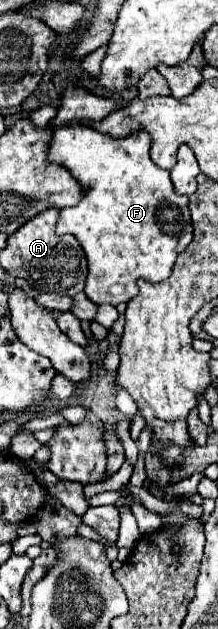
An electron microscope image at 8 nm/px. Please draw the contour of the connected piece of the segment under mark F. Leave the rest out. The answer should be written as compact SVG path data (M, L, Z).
M69 87L59 101L57 117L49 123L55 127L49 161L67 167L81 185L89 187L75 207L61 209L57 235L71 233L83 247L89 263L85 295L97 305L131 301L139 291L137 279L165 281L177 255L193 239L187 197L177 195L169 171L151 161L151 141L145 131L135 131L127 139L113 139L87 125L67 125L83 119L99 121L119 107L113 99Z

